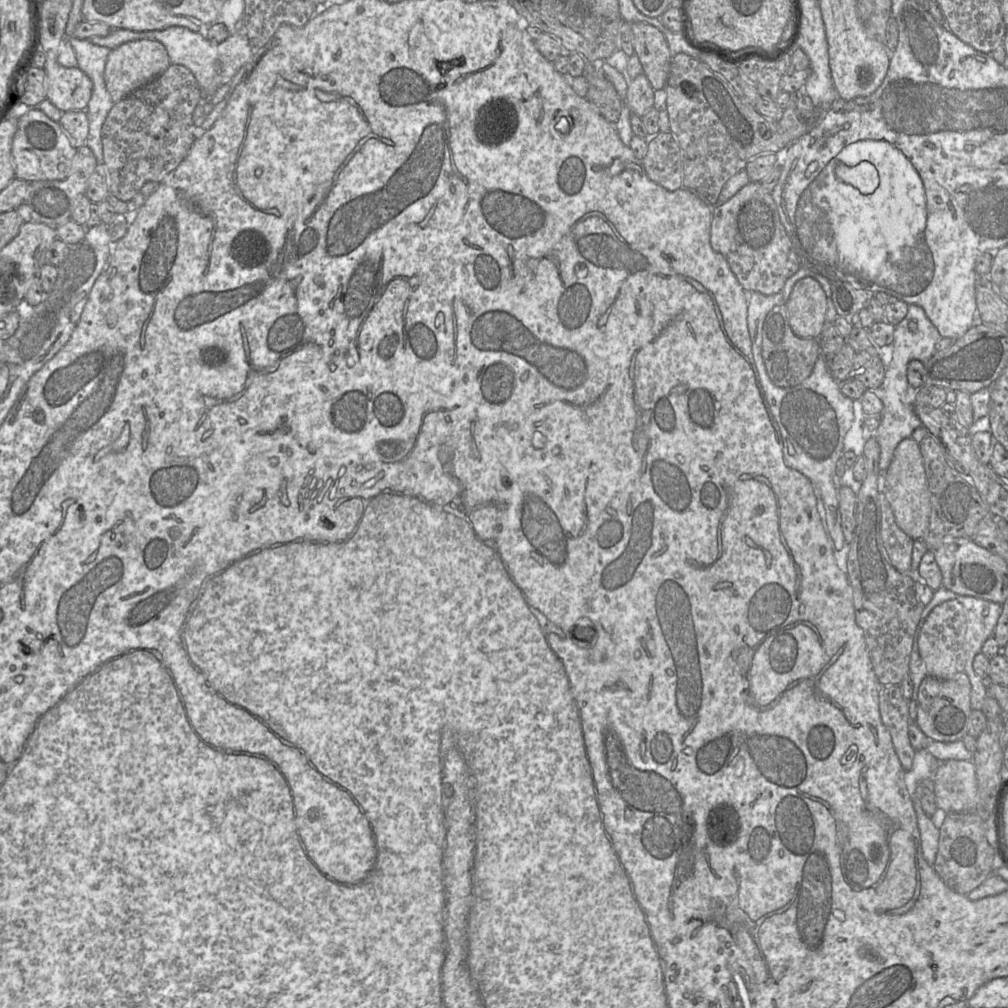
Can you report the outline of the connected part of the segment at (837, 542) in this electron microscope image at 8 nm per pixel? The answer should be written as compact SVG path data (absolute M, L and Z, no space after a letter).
M744 291L746 301L747 328L752 342L753 359L758 371L759 382L769 401L770 413L779 426L783 440L785 463L800 472L812 483L825 517L826 533L833 552L840 551L846 541L840 522L838 492L834 484L837 460L844 450L844 438L851 428L855 415L853 400L842 394L840 384L830 374L826 361L819 355L811 374L800 384L792 387L777 387L769 379L763 362L762 325L766 315L777 305L784 304L782 292L763 295L755 291Z

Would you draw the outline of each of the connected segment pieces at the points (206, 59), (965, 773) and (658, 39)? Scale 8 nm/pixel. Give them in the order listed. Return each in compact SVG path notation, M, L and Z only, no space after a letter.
M244 24L240 30L220 44L212 44L204 37L204 33L196 33L181 26L144 32L112 29L106 36L93 36L88 40L95 45L107 47L111 50L126 42L136 40L152 40L162 43L168 52L171 64L185 66L193 73L201 90L202 99L211 99L220 86L229 84L237 71L252 57L247 29Z
M941 761L934 774L936 805L946 813L975 812L977 777L973 761Z
M630 23L634 53L638 56L643 73L654 90L665 87L669 75L672 55L663 33L656 27L644 23Z

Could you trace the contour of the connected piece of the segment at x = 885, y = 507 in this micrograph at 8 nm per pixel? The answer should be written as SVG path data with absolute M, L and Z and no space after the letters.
M882 491L879 494L879 504L881 508L881 538L888 559L899 572L913 575L914 573L911 571L911 560L914 540L897 525L893 510Z

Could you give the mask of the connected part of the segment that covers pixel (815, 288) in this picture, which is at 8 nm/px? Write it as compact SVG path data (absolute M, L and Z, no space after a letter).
M812 277L800 279L786 302L789 324L801 338L818 339L825 324L827 296Z

